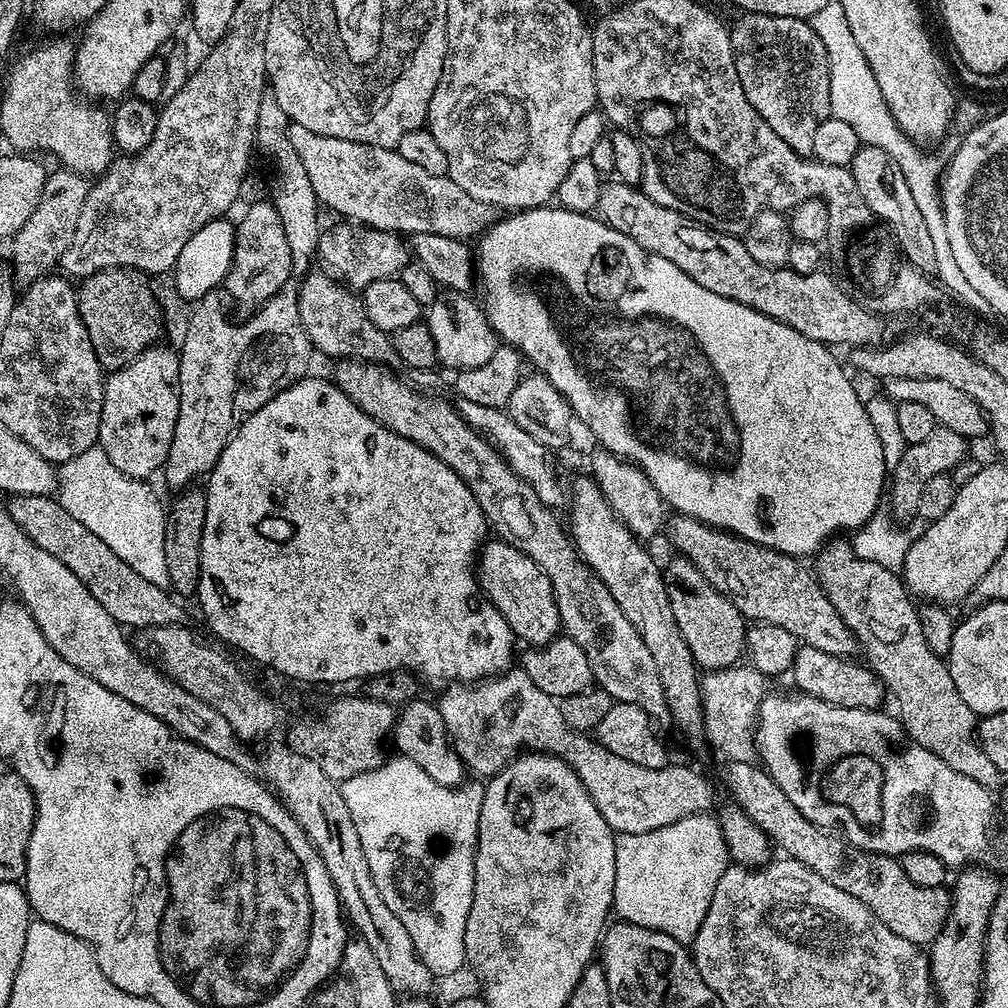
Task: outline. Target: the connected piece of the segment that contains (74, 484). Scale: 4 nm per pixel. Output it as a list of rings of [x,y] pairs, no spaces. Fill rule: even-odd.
[[[100,445],[68,459],[57,471],[56,498],[64,510],[94,532],[140,577],[159,588],[170,586],[165,552],[167,513],[145,480],[122,474]]]

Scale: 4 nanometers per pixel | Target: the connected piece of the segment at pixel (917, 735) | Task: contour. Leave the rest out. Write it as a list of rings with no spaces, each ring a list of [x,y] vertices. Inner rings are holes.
[[[833,538],[816,553],[814,557],[814,575],[830,598],[834,610],[846,622],[846,626],[854,635],[861,653],[868,655],[867,667],[880,677],[881,684],[896,699],[895,711],[904,726],[908,739],[918,746],[930,750],[930,754],[938,754],[950,770],[958,770],[958,774],[966,774],[966,778],[974,778],[984,788],[996,790],[1002,780],[1002,773],[990,758],[986,758],[986,750],[982,750],[978,739],[978,717],[976,713],[962,702],[962,694],[958,694],[958,686],[954,686],[954,678],[950,678],[950,670],[945,657],[926,644],[919,622],[919,611],[914,606],[913,597],[904,586],[904,581],[895,572],[891,572],[876,562],[863,561],[855,556],[851,543],[844,538]]]

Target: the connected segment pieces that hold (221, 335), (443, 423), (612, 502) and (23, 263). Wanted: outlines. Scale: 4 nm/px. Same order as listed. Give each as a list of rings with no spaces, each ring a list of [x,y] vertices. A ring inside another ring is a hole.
[[[265,85],[258,108],[256,145],[259,151],[272,157],[277,170],[272,203],[282,218],[287,246],[290,247],[290,278],[274,298],[261,304],[249,315],[252,317],[241,324],[235,324],[228,317],[234,301],[222,286],[202,294],[202,298],[191,305],[192,317],[188,320],[184,341],[178,345],[180,401],[177,424],[168,459],[162,469],[165,482],[175,490],[195,485],[199,476],[200,479],[207,477],[228,439],[240,427],[240,421],[257,412],[277,392],[304,379],[311,369],[308,367],[312,364],[314,349],[298,314],[298,298],[301,283],[311,271],[319,251],[320,234],[324,228],[318,216],[319,200],[301,158],[290,143],[289,123],[274,88]]]
[[[336,360],[334,366],[336,366],[334,383],[363,412],[370,414],[378,423],[384,424],[390,430],[410,438],[416,444],[421,444],[427,452],[432,452],[438,458],[442,458],[442,462],[446,462],[470,486],[474,498],[482,506],[491,531],[499,539],[522,550],[522,554],[538,562],[540,569],[550,578],[550,586],[554,586],[554,602],[558,602],[563,635],[569,636],[571,640],[578,642],[578,646],[582,646],[582,651],[586,653],[586,658],[590,661],[592,679],[598,688],[612,696],[615,703],[638,706],[647,716],[652,717],[657,725],[671,725],[672,715],[668,709],[666,690],[662,690],[662,678],[658,678],[658,665],[654,662],[654,657],[650,655],[646,642],[642,642],[642,634],[634,630],[622,606],[614,602],[614,594],[610,594],[602,578],[598,578],[596,571],[576,551],[572,537],[566,531],[565,525],[564,528],[560,525],[560,520],[556,517],[557,513],[545,506],[538,498],[538,494],[534,494],[532,487],[513,472],[507,460],[496,449],[496,445],[487,436],[482,436],[476,429],[471,428],[453,405],[451,408],[446,401],[432,396],[436,394],[425,394],[413,387],[409,381],[408,385],[406,381],[399,380],[384,364],[373,364],[366,360]]]
[[[603,450],[597,451],[592,458],[590,475],[596,481],[596,485],[602,490],[606,502],[612,507],[616,517],[641,542],[648,542],[651,536],[656,536],[659,532],[661,535],[662,529],[666,524],[666,515],[664,516],[666,505],[658,494],[654,482],[650,482],[650,478],[641,470],[639,464],[625,462],[612,452]]]
[[[63,166],[57,169],[57,172],[48,172],[46,182],[42,186],[42,198],[38,198],[34,214],[30,214],[26,226],[22,226],[22,230],[18,230],[10,240],[13,264],[11,267],[14,269],[15,279],[24,286],[49,275],[59,265],[70,242],[74,242],[74,230],[78,230],[82,206],[86,206],[90,187],[89,177],[81,176],[79,172],[71,172],[69,168]]]

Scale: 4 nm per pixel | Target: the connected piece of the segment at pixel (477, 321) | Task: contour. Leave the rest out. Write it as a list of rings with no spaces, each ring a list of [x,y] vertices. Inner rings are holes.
[[[444,290],[426,308],[426,323],[434,338],[436,359],[451,370],[473,368],[482,366],[482,362],[490,362],[490,354],[494,354],[498,346],[498,337],[487,312],[471,298],[467,292]]]

